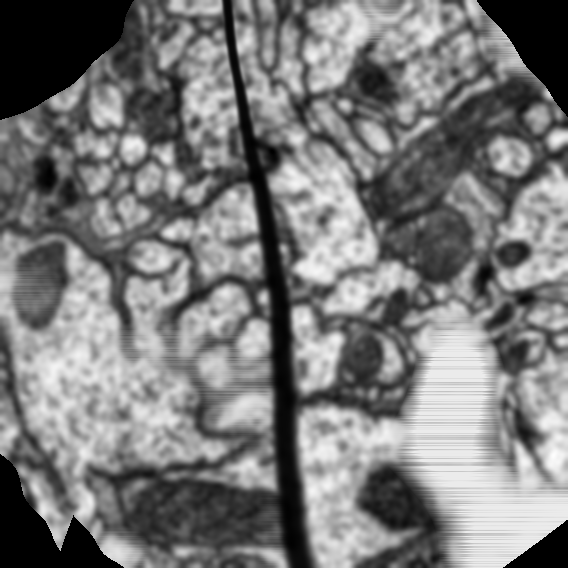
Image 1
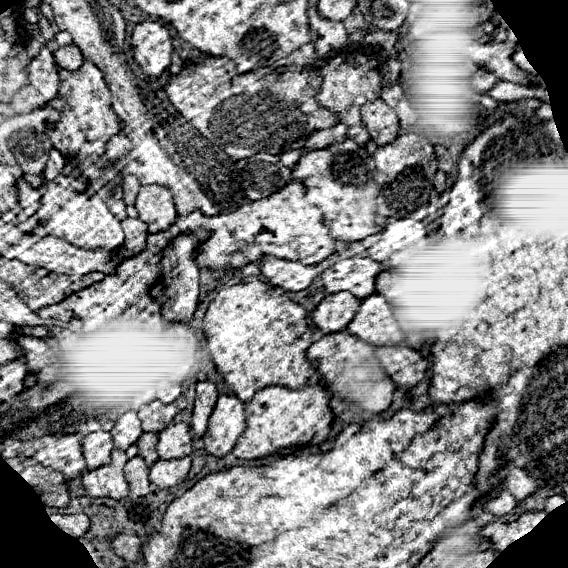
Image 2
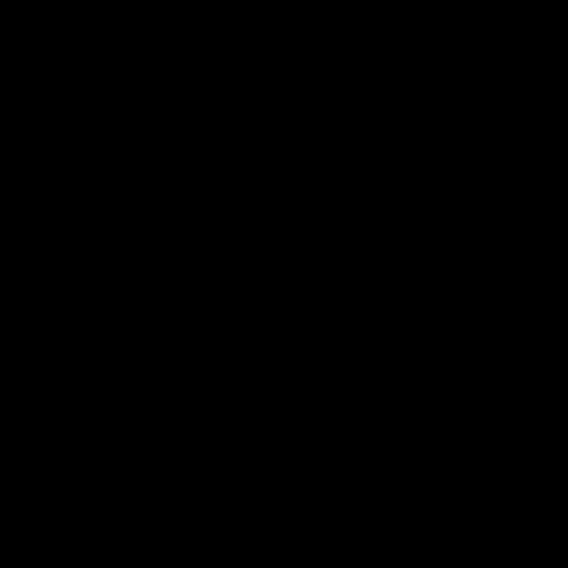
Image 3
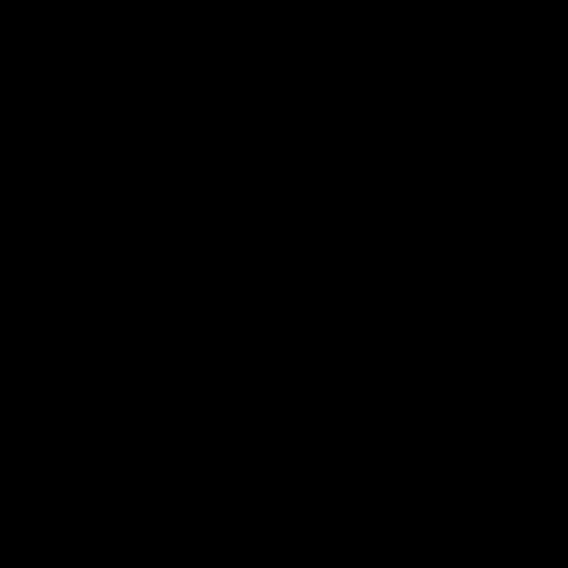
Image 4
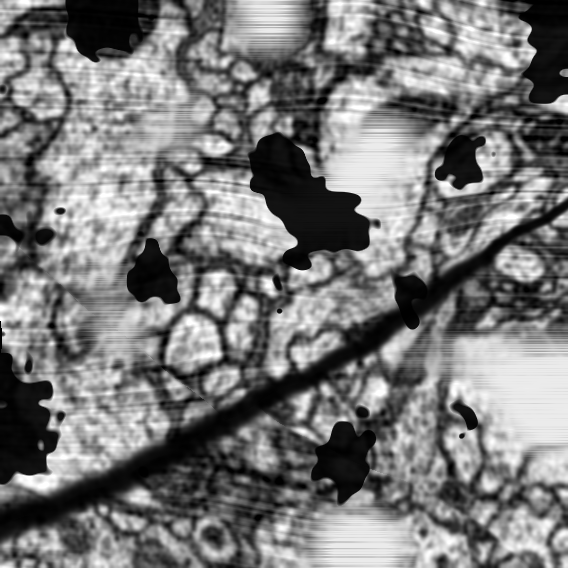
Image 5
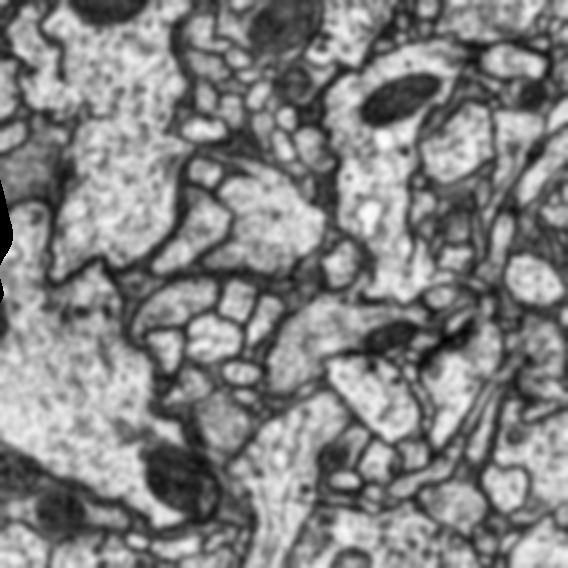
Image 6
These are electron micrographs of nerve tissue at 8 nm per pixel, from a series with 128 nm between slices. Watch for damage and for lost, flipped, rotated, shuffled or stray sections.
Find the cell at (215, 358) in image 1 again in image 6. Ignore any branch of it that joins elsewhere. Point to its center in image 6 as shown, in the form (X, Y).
(168, 346)

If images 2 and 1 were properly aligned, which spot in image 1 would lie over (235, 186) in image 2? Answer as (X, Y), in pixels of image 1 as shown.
(393, 219)

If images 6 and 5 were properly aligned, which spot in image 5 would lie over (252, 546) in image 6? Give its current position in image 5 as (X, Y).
(218, 519)

